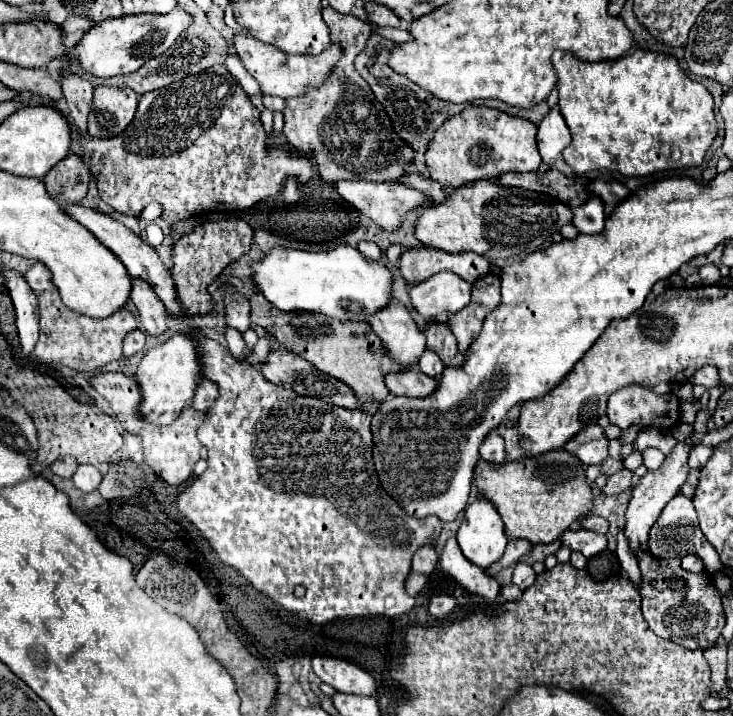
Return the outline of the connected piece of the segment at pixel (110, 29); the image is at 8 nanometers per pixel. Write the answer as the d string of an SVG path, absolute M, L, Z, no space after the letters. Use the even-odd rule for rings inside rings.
M175 8L169 14L135 14L135 16L121 16L117 20L105 20L93 26L77 42L77 46L69 50L69 58L57 58L55 62L51 62L51 66L47 66L47 70L57 78L59 72L65 68L65 64L69 64L71 60L77 60L89 74L99 78L131 74L139 70L147 60L171 48L191 22L193 22L193 16L181 8Z

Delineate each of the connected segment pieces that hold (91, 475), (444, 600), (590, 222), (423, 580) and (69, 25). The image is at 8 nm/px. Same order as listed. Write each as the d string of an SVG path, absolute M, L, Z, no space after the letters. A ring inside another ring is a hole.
M79 466L73 474L73 484L83 492L93 492L101 484L101 474L93 466Z
M439 594L439 596L433 596L431 598L431 604L429 604L429 612L435 620L443 620L447 614L451 614L455 608L455 600L449 596L449 594Z
M597 196L587 198L585 204L573 210L573 220L579 234L599 234L605 226L605 206Z
M411 572L409 578L407 578L407 592L411 596L417 596L427 584L427 576L425 574L417 574L417 572Z
M71 16L69 20L65 20L65 22L61 24L63 36L73 34L73 32L87 32L89 28L91 28L91 24L89 24L89 20L83 18L83 16Z

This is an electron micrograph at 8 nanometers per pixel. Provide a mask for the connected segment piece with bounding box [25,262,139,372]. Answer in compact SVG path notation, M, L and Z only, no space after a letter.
M35 262L29 268L29 272L25 274L25 280L29 282L29 286L33 288L37 300L39 300L41 330L39 330L39 340L35 344L33 354L41 362L63 364L73 370L89 372L95 368L103 368L105 364L119 360L123 356L123 352L121 352L123 338L129 332L139 328L139 324L131 312L119 310L119 314L113 314L111 318L105 318L105 320L95 320L95 318L73 314L73 310L67 310L67 306L63 306L63 302L59 302L59 292L55 290L55 286L51 282L51 274L47 274L47 266L43 266L41 262Z

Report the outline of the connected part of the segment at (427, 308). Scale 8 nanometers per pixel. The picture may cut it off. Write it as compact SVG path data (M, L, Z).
M435 274L435 278L413 286L411 292L413 308L425 318L431 320L441 312L459 312L469 304L471 298L471 284L463 282L457 274Z

